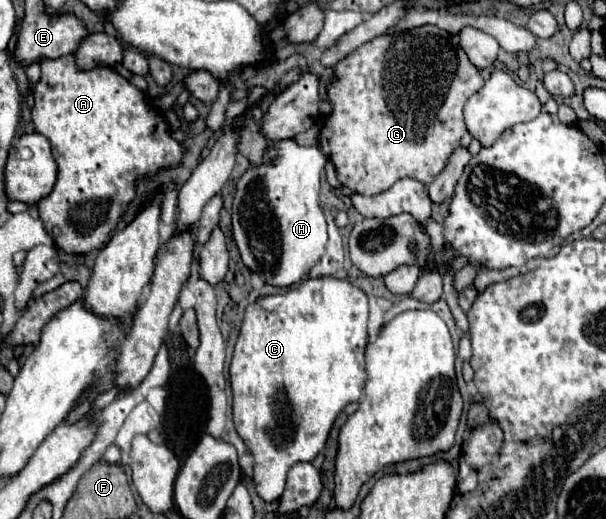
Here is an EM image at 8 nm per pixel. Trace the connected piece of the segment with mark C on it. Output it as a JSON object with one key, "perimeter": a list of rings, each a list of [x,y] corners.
{"perimeter":[[[334,276],[308,278],[286,292],[260,296],[254,304],[248,304],[230,364],[230,386],[234,394],[234,424],[254,456],[254,486],[262,500],[274,502],[282,496],[290,466],[296,462],[312,462],[324,448],[336,416],[348,402],[362,398],[366,382],[366,324],[366,294],[348,280]]]}

